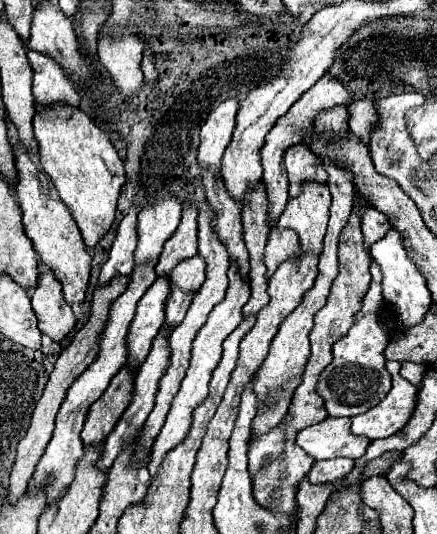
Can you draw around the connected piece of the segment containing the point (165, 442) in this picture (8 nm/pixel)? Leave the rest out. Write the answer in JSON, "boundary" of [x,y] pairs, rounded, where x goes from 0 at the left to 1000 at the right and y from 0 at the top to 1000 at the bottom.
{"boundary":[[[529,487],[529,502],[524,502],[524,539],[519,539],[519,551],[510,558],[510,566],[501,566],[469,610],[451,622],[446,637],[442,637],[442,663],[437,663],[437,685],[423,700],[423,712],[414,715],[414,727],[405,734],[405,742],[396,745],[391,753],[391,768],[382,775],[382,787],[378,787],[378,798],[368,801],[355,831],[350,831],[350,846],[346,846],[346,865],[341,865],[341,884],[346,891],[355,891],[355,884],[364,880],[364,869],[373,865],[373,854],[400,839],[400,831],[410,831],[410,824],[419,824],[419,816],[428,816],[428,801],[437,801],[437,772],[446,768],[446,760],[455,760],[455,753],[465,753],[474,745],[474,734],[478,734],[478,712],[483,712],[483,697],[497,689],[501,674],[506,674],[506,644],[515,637],[515,629],[524,622],[533,622],[542,614],[542,607],[556,599],[556,573],[565,569],[570,554],[574,554],[574,536],[570,536],[570,524],[561,517],[551,517],[547,509],[547,498],[538,487]]]}

